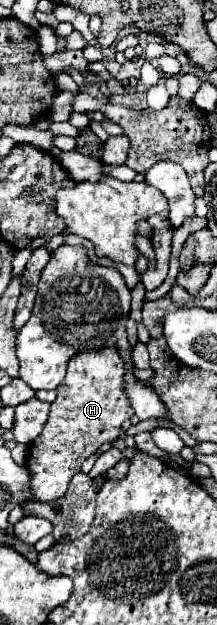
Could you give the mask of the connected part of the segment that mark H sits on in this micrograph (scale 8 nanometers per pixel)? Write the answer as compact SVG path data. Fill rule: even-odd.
M103 347L97 351L85 351L71 357L67 375L63 383L57 387L59 397L51 403L49 421L43 427L43 433L29 445L29 457L27 457L27 469L31 473L31 491L33 501L55 501L65 495L69 481L73 475L81 469L81 463L91 457L103 443L111 443L121 433L121 423L125 419L131 419L133 407L129 405L129 399L125 397L125 363L117 349Z

